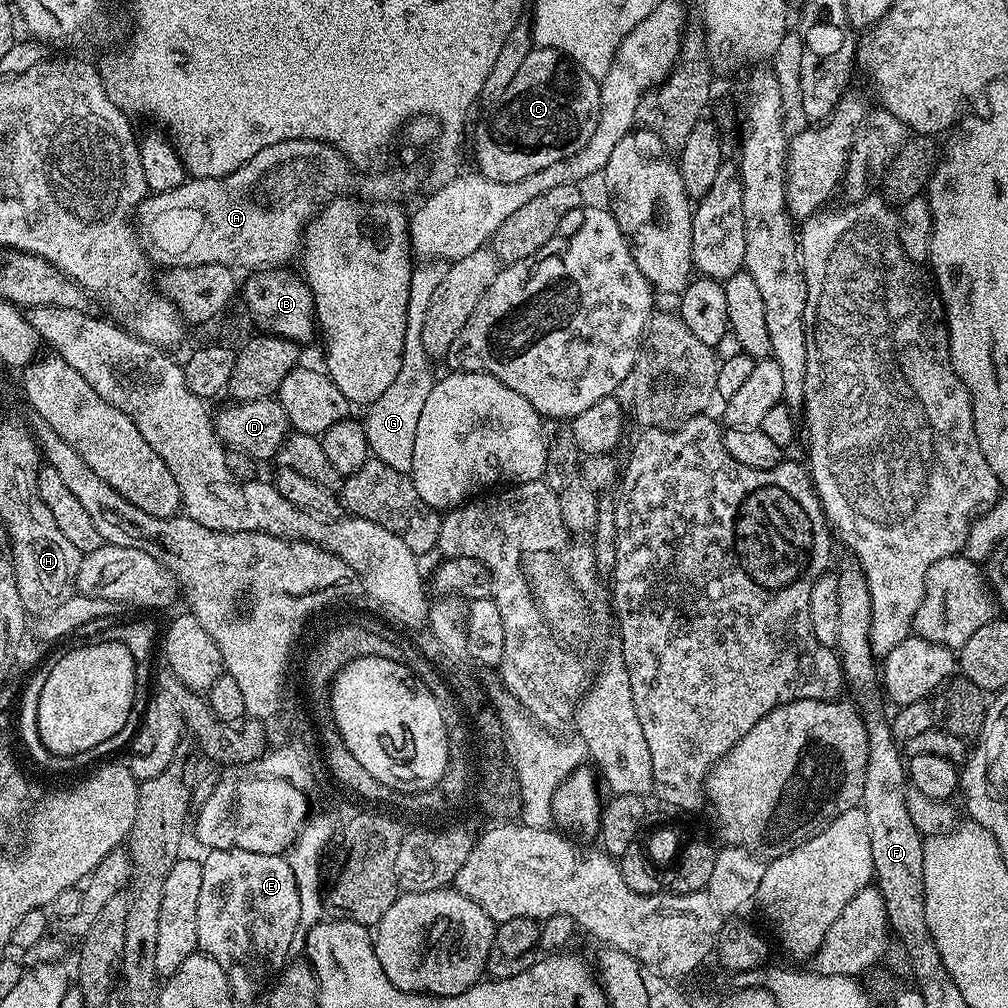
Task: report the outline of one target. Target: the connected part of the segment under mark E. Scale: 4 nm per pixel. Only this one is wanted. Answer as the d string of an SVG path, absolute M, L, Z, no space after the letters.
M211 849L207 853L208 857L202 860L202 894L198 894L198 948L222 966L222 970L228 979L228 985L232 988L232 995L237 1001L248 1000L251 996L256 996L260 992L260 987L264 983L267 985L289 963L288 951L292 948L292 943L296 940L296 931L301 931L302 925L300 915L302 914L302 902L298 894L298 882L294 878L294 870L291 863L283 855L262 854L261 852L251 852L250 850L230 850Z

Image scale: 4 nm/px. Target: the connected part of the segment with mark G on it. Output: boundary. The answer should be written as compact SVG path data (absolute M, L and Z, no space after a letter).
M432 264L427 267L428 270L418 268L413 271L410 302L407 304L406 338L403 339L402 364L399 366L398 377L386 393L369 405L368 416L364 418L369 451L375 459L386 462L392 469L405 474L411 473L419 415L422 414L427 395L433 390L436 381L436 374L432 372L432 357L426 354L422 341L423 319L426 318L430 301L443 276L441 269L436 267L438 266Z

